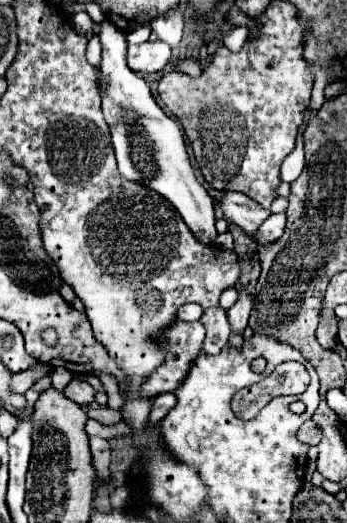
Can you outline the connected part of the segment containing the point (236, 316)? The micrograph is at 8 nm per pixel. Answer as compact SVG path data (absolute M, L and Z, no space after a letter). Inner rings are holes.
M241 292L239 298L237 298L237 302L227 310L229 324L231 324L231 332L243 334L243 330L247 328L247 320L249 320L251 306L253 306L253 298L249 294Z

